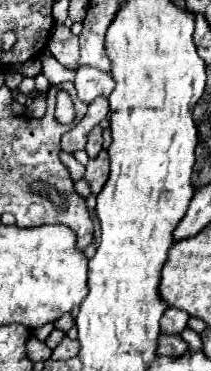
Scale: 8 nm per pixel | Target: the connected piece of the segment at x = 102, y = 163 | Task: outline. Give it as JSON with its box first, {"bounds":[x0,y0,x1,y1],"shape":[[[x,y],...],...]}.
{"bounds":[85,150,109,196],"shape":[[[101,150],[99,156],[91,158],[87,164],[87,172],[85,172],[85,180],[91,186],[91,192],[97,196],[103,188],[103,184],[107,182],[109,176],[109,154],[107,150]]]}

